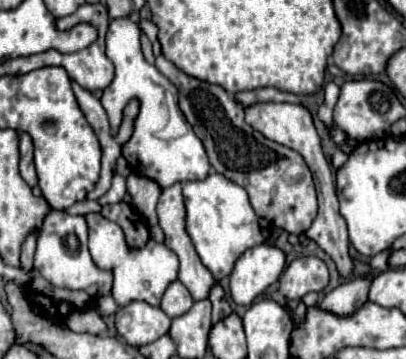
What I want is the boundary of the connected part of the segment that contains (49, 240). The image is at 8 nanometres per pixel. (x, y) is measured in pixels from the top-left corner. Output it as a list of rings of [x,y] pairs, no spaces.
[[[50,211],[40,229],[36,253],[34,253],[34,269],[54,287],[66,289],[82,289],[90,297],[104,297],[112,289],[112,271],[100,269],[88,251],[88,225],[82,215],[68,215],[64,211]]]

